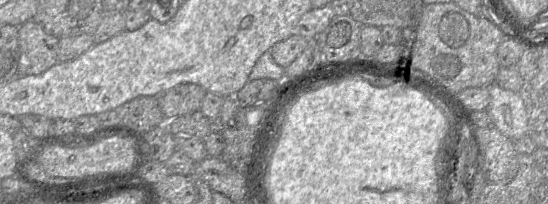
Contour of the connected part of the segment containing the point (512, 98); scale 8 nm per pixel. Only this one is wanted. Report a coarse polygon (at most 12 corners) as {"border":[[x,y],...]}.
{"border":[[488,87],[492,126],[511,140],[527,134],[519,92]]}

